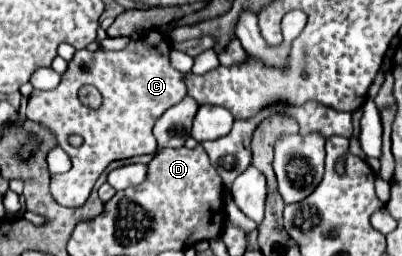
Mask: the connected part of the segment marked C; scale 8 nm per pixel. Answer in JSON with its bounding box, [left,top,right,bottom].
[26,29,186,205]

